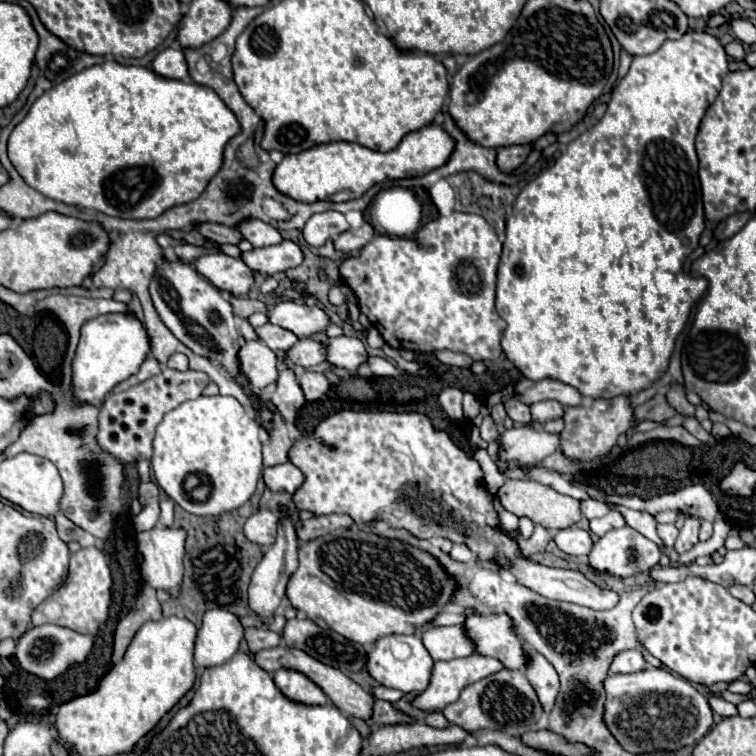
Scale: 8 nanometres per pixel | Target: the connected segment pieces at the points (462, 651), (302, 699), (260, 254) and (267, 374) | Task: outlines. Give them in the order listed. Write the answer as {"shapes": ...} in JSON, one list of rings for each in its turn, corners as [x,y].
{"shapes":[[[[464,626],[430,628],[422,634],[422,644],[432,660],[452,660],[474,654],[474,644],[468,640]]],[[[278,670],[274,672],[272,680],[276,682],[276,688],[290,700],[304,704],[304,706],[324,706],[328,704],[326,694],[304,674],[294,670]]],[[[282,240],[276,246],[266,246],[266,248],[254,248],[250,252],[242,252],[242,262],[258,274],[272,276],[276,272],[284,272],[286,268],[294,268],[302,264],[302,250],[298,244],[290,240]]],[[[260,340],[246,342],[238,350],[238,366],[240,372],[246,376],[250,390],[258,392],[268,384],[274,384],[278,378],[276,370],[276,354]]]]}

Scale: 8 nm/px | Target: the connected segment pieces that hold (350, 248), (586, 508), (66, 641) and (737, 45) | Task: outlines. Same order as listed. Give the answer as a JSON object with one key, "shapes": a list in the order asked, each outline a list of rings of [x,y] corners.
{"shapes":[[[[364,224],[362,228],[358,228],[358,230],[354,230],[354,228],[350,228],[350,230],[346,230],[346,232],[342,232],[336,240],[334,240],[334,248],[336,250],[340,250],[340,252],[346,252],[346,254],[354,254],[354,252],[358,252],[364,244],[368,244],[370,240],[372,240],[372,226],[370,224]]],[[[588,498],[588,500],[580,500],[580,510],[582,510],[582,514],[588,520],[594,520],[594,518],[604,516],[608,512],[608,506],[602,504],[602,502],[598,502],[598,500],[590,500]]],[[[44,624],[44,626],[30,628],[16,642],[16,660],[26,672],[30,672],[38,678],[44,678],[44,680],[52,680],[52,678],[60,676],[68,666],[84,662],[92,644],[94,644],[92,636],[84,636],[70,628],[62,628],[56,624]]],[[[734,40],[734,42],[726,44],[724,48],[726,48],[726,54],[728,54],[732,60],[744,60],[744,56],[746,56],[744,46],[742,46],[742,42],[740,42],[740,40]]]]}

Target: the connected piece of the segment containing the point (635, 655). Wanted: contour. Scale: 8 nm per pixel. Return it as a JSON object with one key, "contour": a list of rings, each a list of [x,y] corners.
{"contour":[[[624,650],[618,656],[614,656],[614,660],[610,664],[610,672],[614,672],[614,674],[616,672],[622,672],[622,674],[640,672],[644,668],[648,668],[648,664],[644,662],[640,650]]]}

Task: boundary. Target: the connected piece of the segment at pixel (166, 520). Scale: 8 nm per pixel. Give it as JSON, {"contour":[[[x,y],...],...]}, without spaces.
{"contour":[[[164,500],[160,504],[160,526],[162,528],[170,528],[174,520],[174,502],[172,500]]]}

